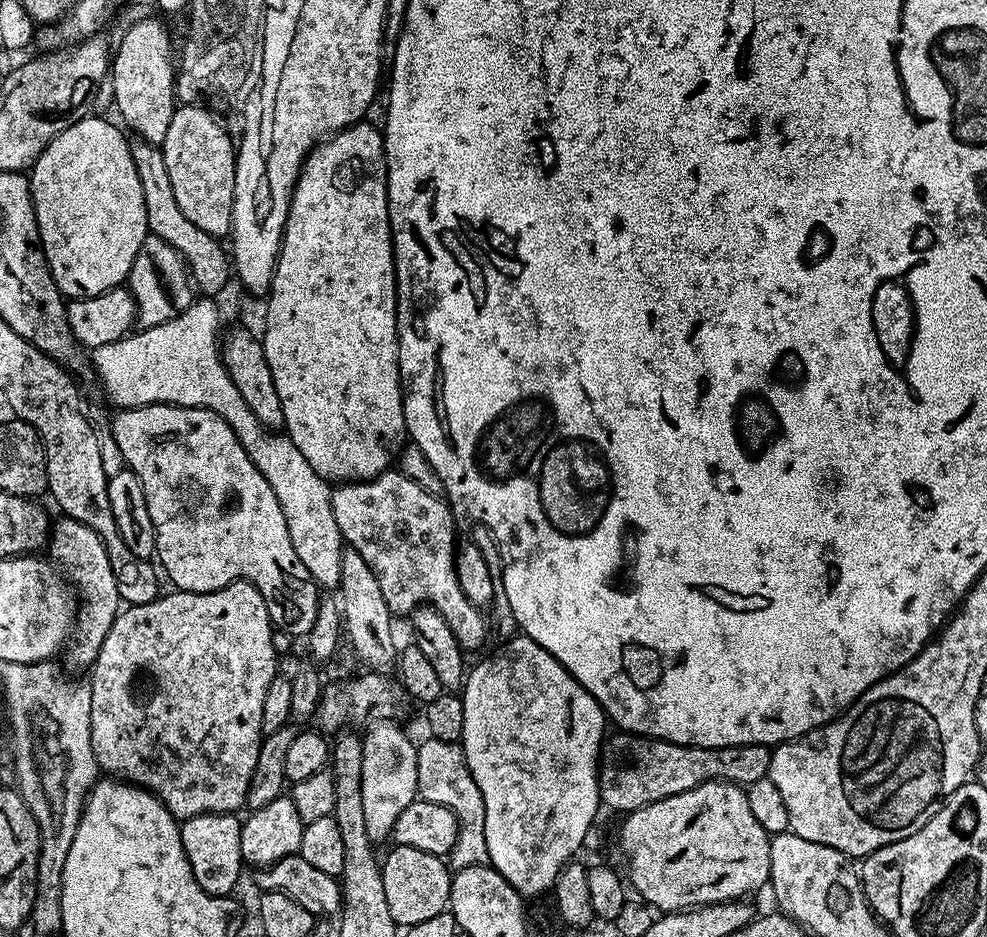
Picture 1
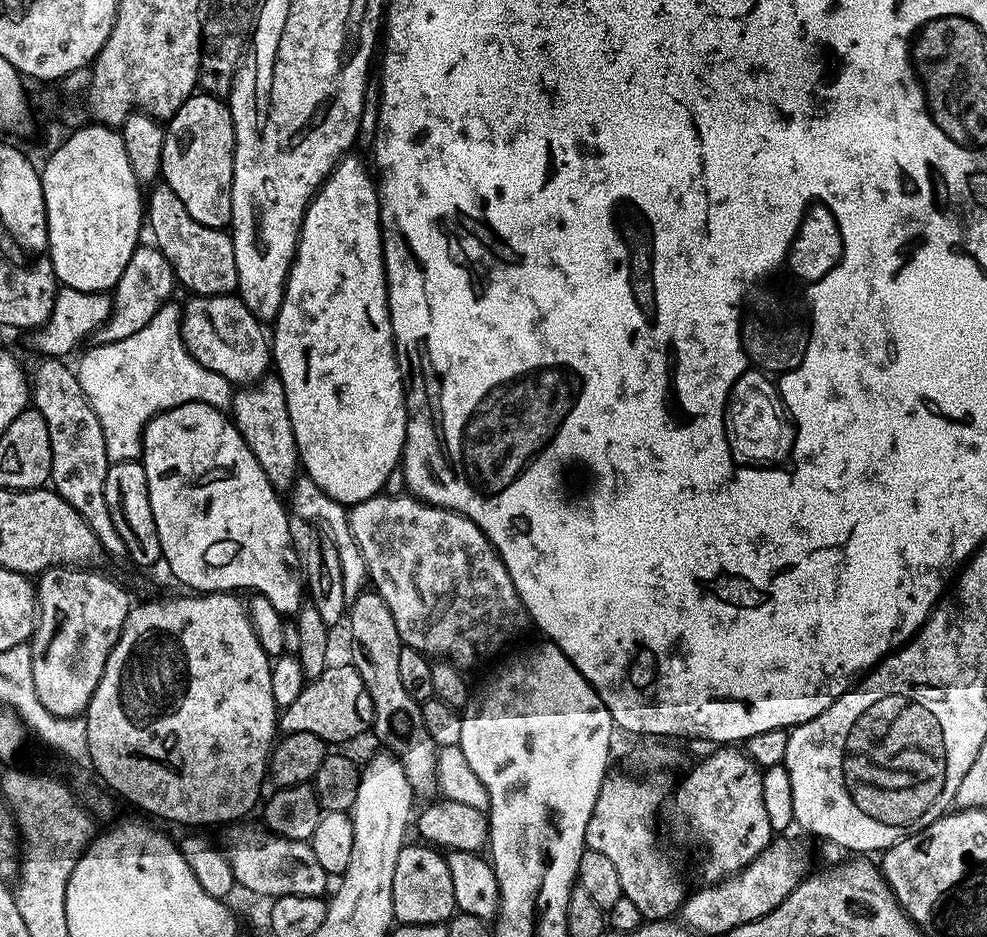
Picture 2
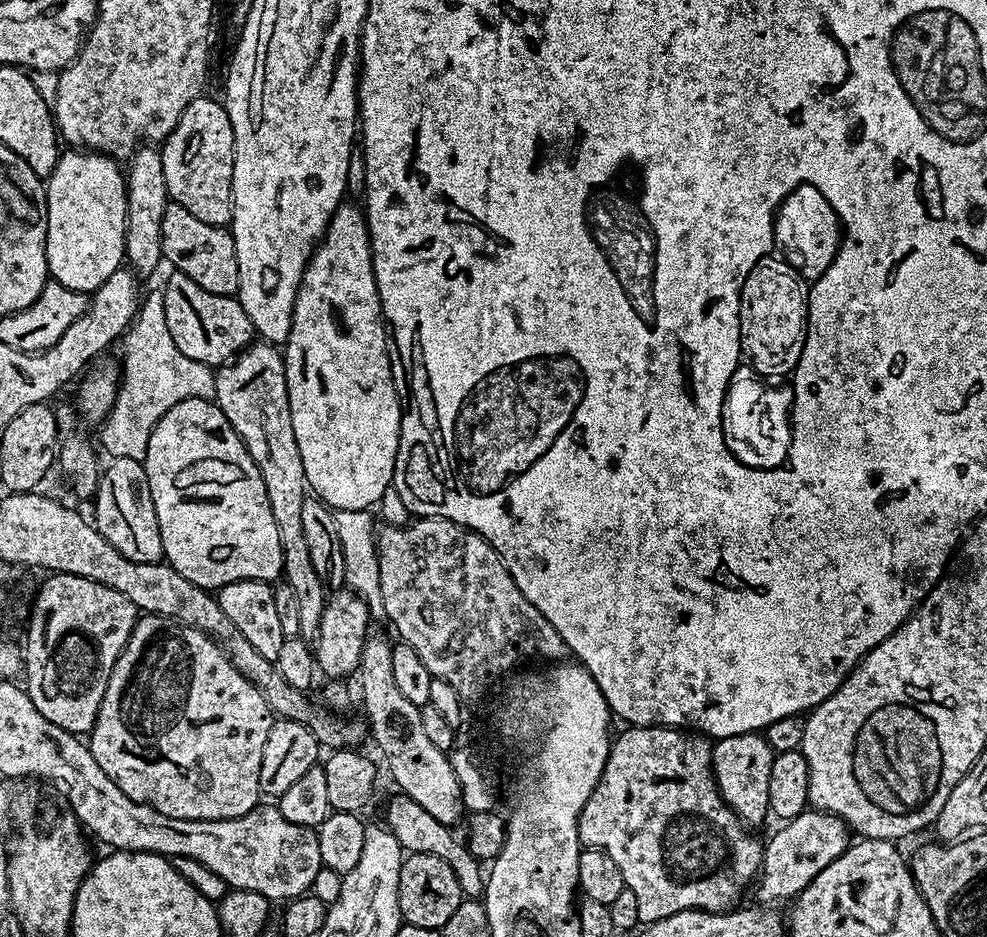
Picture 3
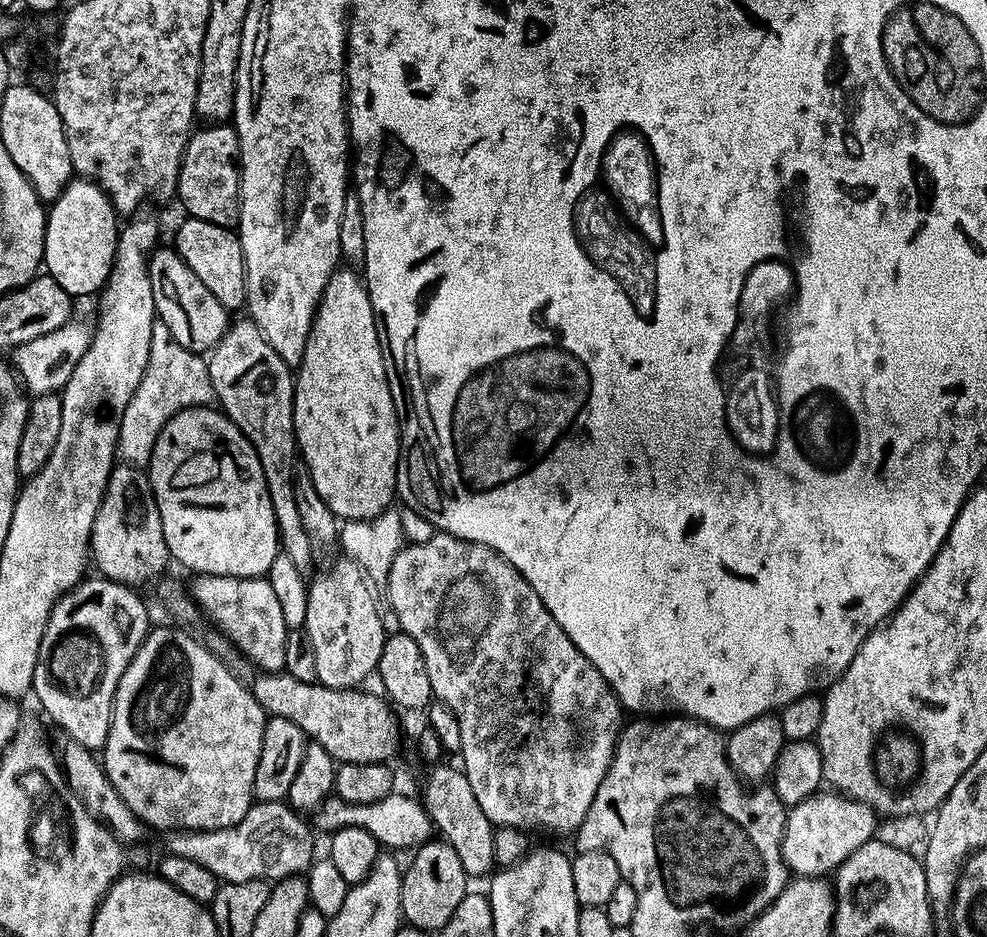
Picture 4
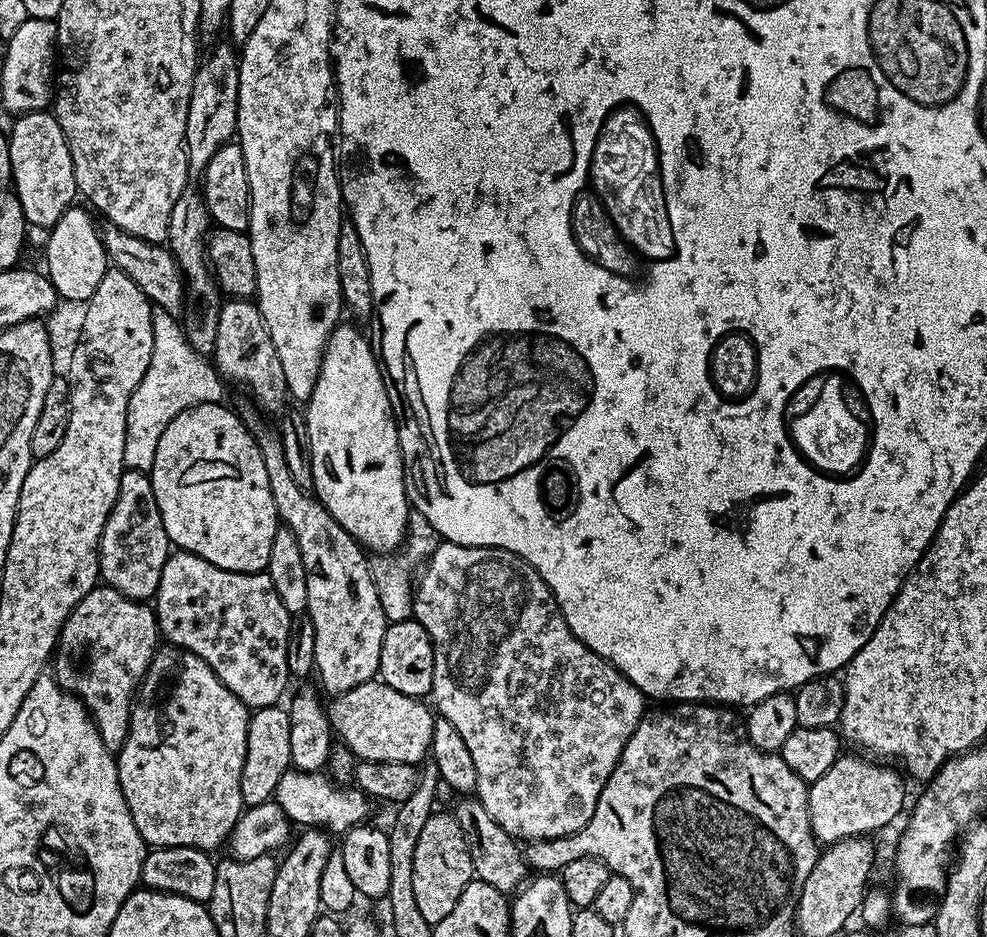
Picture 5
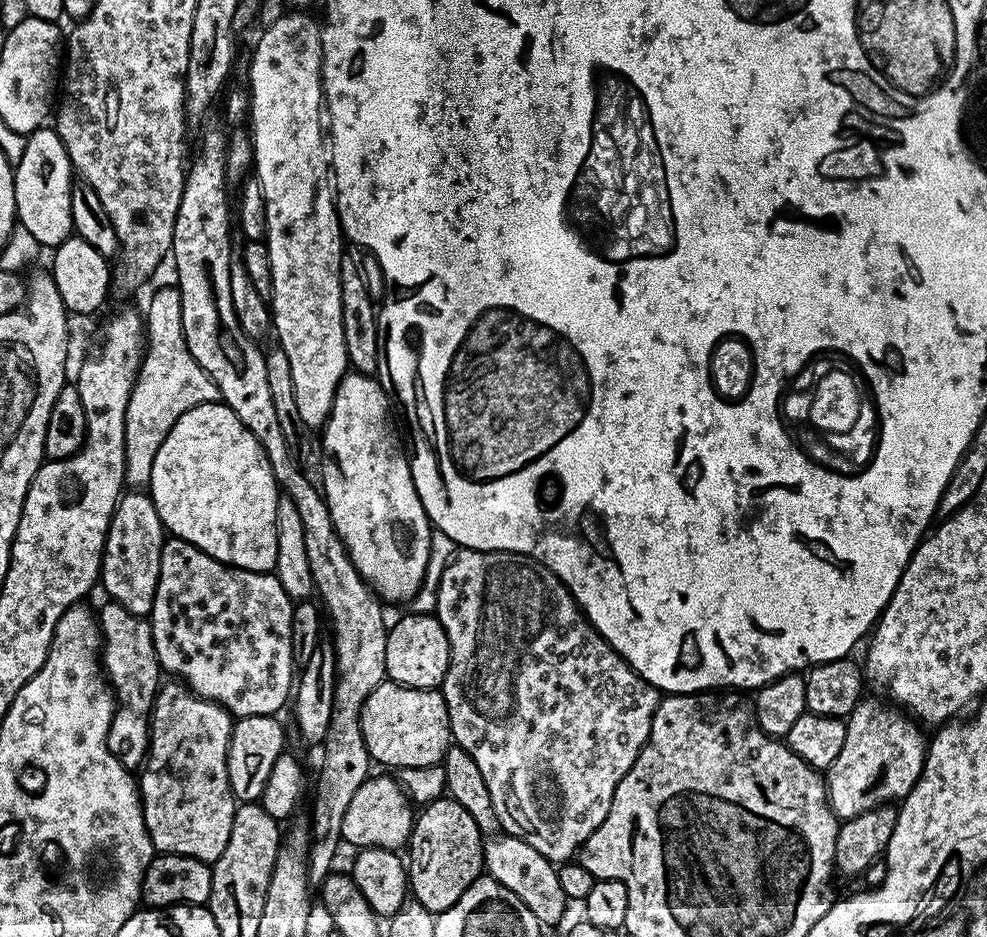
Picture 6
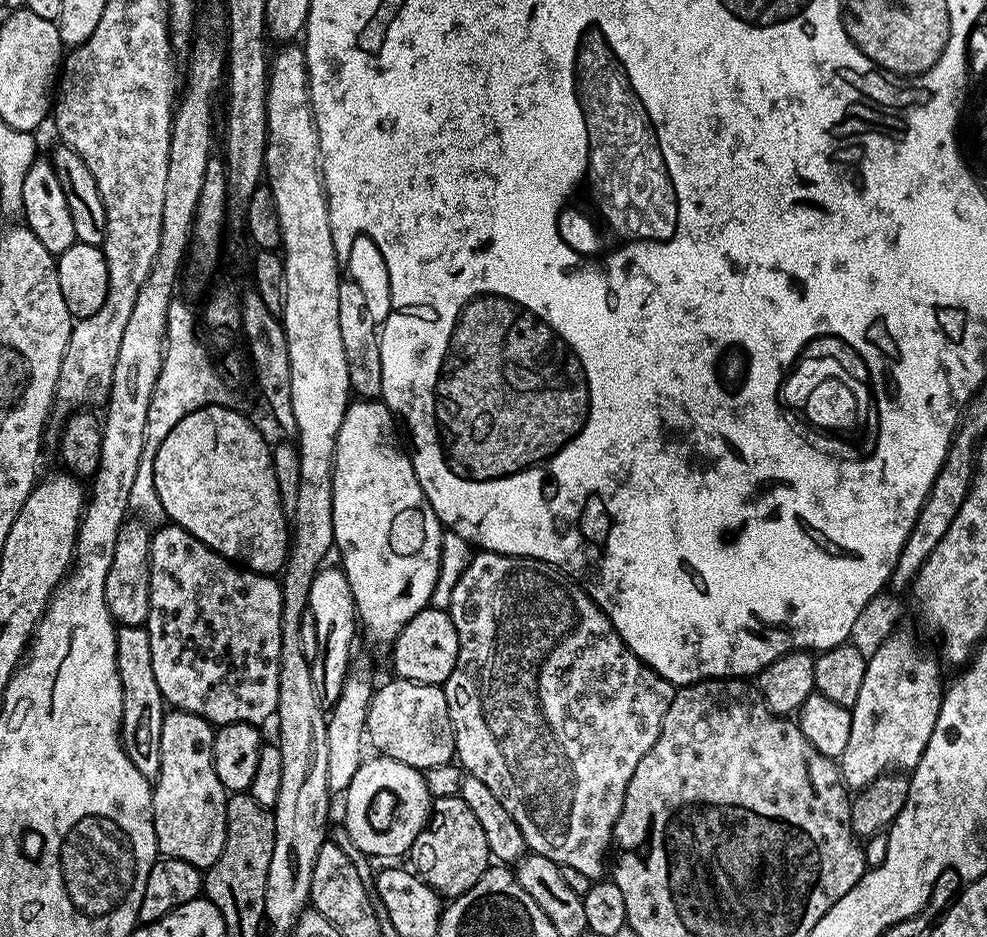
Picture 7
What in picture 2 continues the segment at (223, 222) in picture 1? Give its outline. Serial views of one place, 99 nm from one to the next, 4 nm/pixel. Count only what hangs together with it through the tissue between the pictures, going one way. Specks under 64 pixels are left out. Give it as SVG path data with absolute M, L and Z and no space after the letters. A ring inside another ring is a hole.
M193 94L186 102L182 102L182 106L167 121L166 131L164 134L164 149L162 150L162 173L163 183L170 186L170 190L174 190L174 194L178 194L178 198L182 198L182 206L186 206L186 214L190 214L190 218L194 218L194 222L202 222L202 226L210 226L211 228L227 229L232 222L232 175L234 174L234 154L236 153L236 129L237 125L232 124L232 112L224 105L225 101L218 96L209 96L207 94Z

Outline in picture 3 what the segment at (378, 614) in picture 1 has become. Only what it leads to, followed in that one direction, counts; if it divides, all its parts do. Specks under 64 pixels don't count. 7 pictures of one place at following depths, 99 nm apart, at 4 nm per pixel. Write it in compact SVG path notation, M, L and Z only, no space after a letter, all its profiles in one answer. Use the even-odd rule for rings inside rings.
M369 635L364 641L362 658L358 669L360 676L360 692L364 695L364 712L368 715L367 727L370 736L376 739L384 760L388 763L388 772L397 784L399 791L408 796L422 810L427 810L438 822L449 826L456 823L465 815L466 809L462 802L462 790L458 786L458 778L454 774L454 766L449 753L438 750L432 745L430 738L422 727L421 705L410 702L398 691L394 682L392 668L393 641L384 636Z

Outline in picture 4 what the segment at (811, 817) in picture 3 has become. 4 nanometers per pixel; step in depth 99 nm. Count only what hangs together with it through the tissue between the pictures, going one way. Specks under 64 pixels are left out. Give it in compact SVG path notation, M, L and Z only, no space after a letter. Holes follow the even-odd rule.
M821 790L801 804L791 805L782 840L782 854L789 873L797 877L827 877L835 873L858 846L877 835L876 820L878 813L870 806L835 790Z

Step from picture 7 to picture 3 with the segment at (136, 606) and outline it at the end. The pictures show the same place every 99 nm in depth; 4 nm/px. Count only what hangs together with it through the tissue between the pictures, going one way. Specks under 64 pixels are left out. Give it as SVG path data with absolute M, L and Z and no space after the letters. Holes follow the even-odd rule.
M131 454L117 455L101 471L100 482L96 485L94 505L97 530L130 562L158 564L164 560L162 530L158 530L158 514L154 514L154 498L150 498L150 482L146 478L143 463Z

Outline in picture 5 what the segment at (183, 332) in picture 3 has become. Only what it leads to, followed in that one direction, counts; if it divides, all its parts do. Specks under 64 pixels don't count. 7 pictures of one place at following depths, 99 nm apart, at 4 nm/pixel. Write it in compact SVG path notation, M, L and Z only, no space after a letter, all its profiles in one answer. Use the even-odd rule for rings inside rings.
M107 222L101 223L99 229L101 245L114 267L122 270L122 274L127 274L134 282L138 282L138 286L157 309L179 317L186 304L186 281L176 257L167 247L134 238L134 234L126 234L126 230Z

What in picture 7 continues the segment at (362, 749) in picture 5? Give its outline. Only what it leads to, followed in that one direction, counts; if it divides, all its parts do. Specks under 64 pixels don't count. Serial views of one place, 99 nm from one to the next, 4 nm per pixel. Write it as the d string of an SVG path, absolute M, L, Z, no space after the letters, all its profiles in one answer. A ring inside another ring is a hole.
M392 678L389 684L375 689L368 703L367 739L377 753L404 762L407 766L427 770L453 763L456 754L454 730L443 687Z

